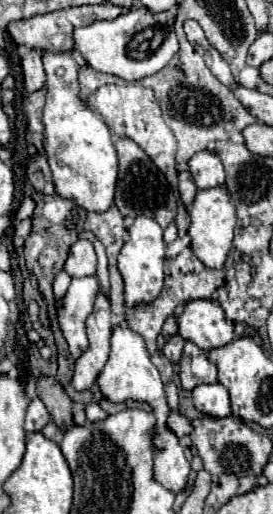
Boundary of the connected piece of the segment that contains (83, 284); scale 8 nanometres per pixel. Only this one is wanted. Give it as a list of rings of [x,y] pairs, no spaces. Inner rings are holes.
[[[73,277],[67,295],[63,299],[63,307],[59,311],[59,325],[73,359],[77,359],[87,349],[85,319],[93,311],[97,293],[99,293],[97,277],[81,277],[81,279]]]

